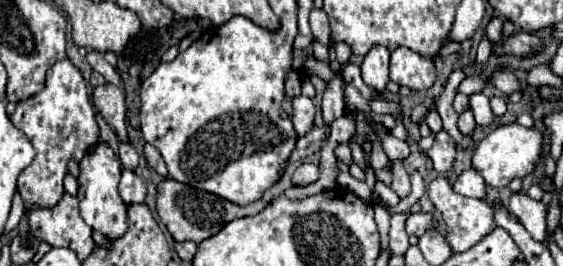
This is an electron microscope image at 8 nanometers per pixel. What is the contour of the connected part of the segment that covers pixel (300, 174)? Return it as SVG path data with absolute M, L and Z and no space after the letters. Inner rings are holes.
M312 162L300 164L292 174L292 184L294 186L308 186L308 184L312 184L316 180L318 180L318 166L312 164Z

